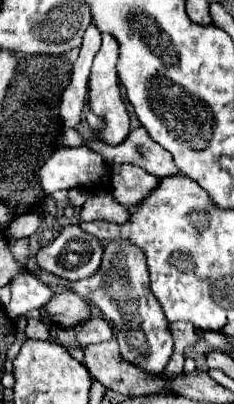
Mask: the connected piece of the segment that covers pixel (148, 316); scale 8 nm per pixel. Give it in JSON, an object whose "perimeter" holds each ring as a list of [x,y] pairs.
{"perimeter":[[[111,240],[103,248],[103,262],[95,276],[79,282],[63,282],[61,278],[55,278],[53,274],[41,270],[39,278],[47,284],[59,284],[75,290],[83,300],[89,300],[95,304],[105,318],[113,324],[115,340],[121,346],[123,358],[127,362],[153,372],[161,374],[171,358],[173,352],[173,338],[167,328],[167,318],[163,316],[161,304],[157,302],[155,294],[151,292],[151,280],[147,270],[147,260],[143,250],[135,246],[131,240]]]}

